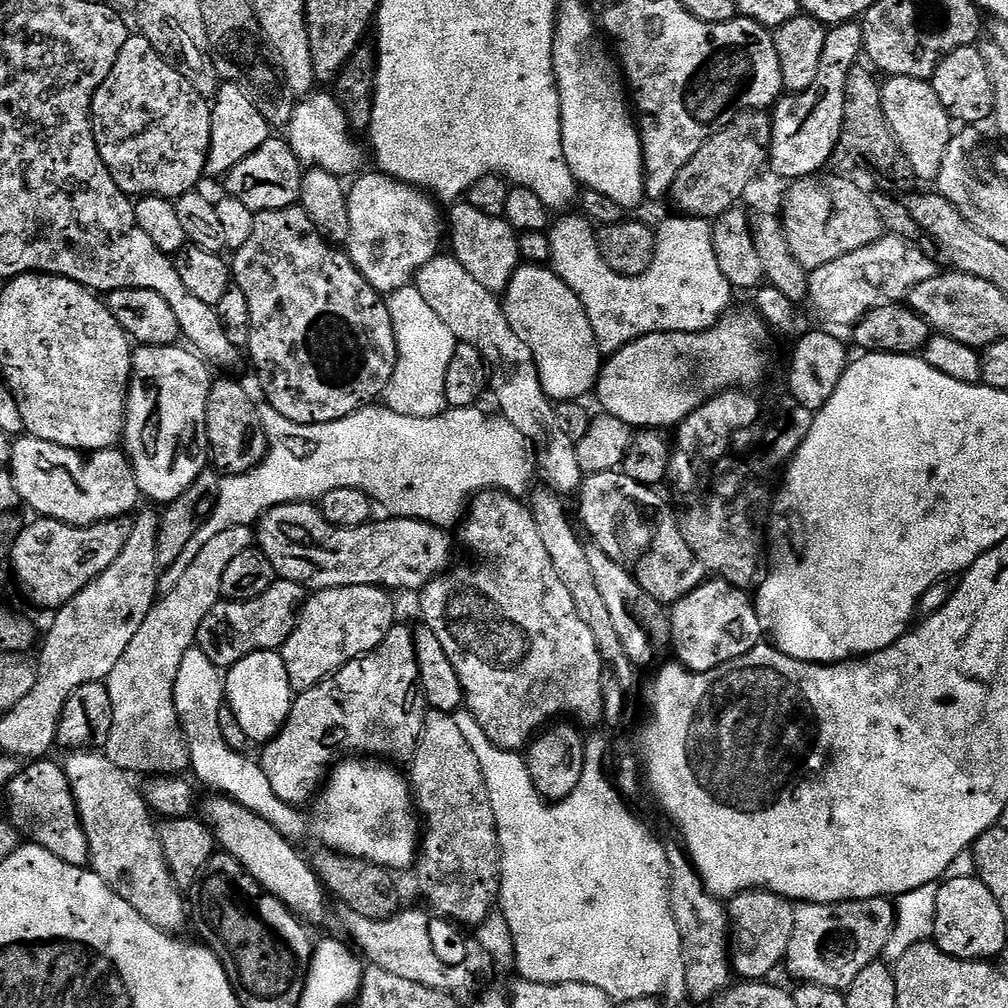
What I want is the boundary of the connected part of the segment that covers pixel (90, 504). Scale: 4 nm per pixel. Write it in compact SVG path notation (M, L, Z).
M25 434L12 445L10 471L21 501L29 504L37 517L61 520L63 524L83 526L118 520L127 517L127 512L135 513L136 503L142 500L132 466L120 450L85 454Z

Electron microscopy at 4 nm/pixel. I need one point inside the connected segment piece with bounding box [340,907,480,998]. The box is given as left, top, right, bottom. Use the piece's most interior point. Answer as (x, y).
(401, 945)

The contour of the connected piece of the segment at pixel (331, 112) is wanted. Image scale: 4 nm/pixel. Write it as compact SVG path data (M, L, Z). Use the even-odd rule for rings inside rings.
M331 91L319 92L297 103L294 114L286 126L287 142L301 164L322 167L333 176L341 178L355 177L365 167L363 166L364 152L356 145L356 140L352 137L353 129L348 123L344 108L336 101L335 95Z

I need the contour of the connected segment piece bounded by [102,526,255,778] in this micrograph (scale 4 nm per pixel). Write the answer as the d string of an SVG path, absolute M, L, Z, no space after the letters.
M238 526L230 527L202 546L201 553L182 574L174 590L157 599L142 624L142 630L134 634L130 646L126 646L126 654L122 654L118 666L110 670L106 683L114 722L102 752L123 772L145 772L145 777L151 778L189 771L192 759L174 706L174 682L178 682L178 669L182 667L186 650L195 645L203 618L221 601L223 571L234 556L244 553L254 543L255 531L250 526Z

